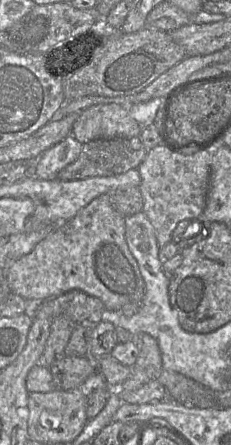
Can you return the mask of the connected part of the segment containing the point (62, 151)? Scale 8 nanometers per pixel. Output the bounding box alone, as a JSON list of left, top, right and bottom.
[34,134,83,181]

